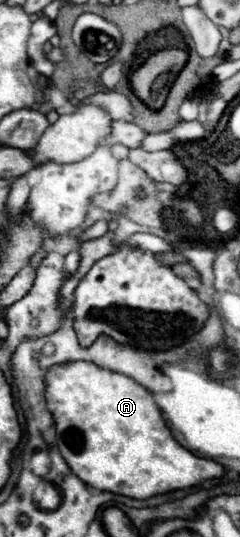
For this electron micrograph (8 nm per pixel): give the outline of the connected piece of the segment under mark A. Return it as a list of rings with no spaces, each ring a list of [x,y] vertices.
[[[84,360],[54,364],[48,368],[44,380],[46,380],[46,406],[56,424],[58,450],[66,460],[66,464],[70,466],[70,470],[84,484],[90,484],[98,490],[110,490],[128,498],[144,500],[154,494],[190,488],[194,484],[200,484],[202,480],[224,474],[224,468],[218,462],[210,458],[200,458],[190,450],[182,448],[174,440],[152,394],[136,380]]]

